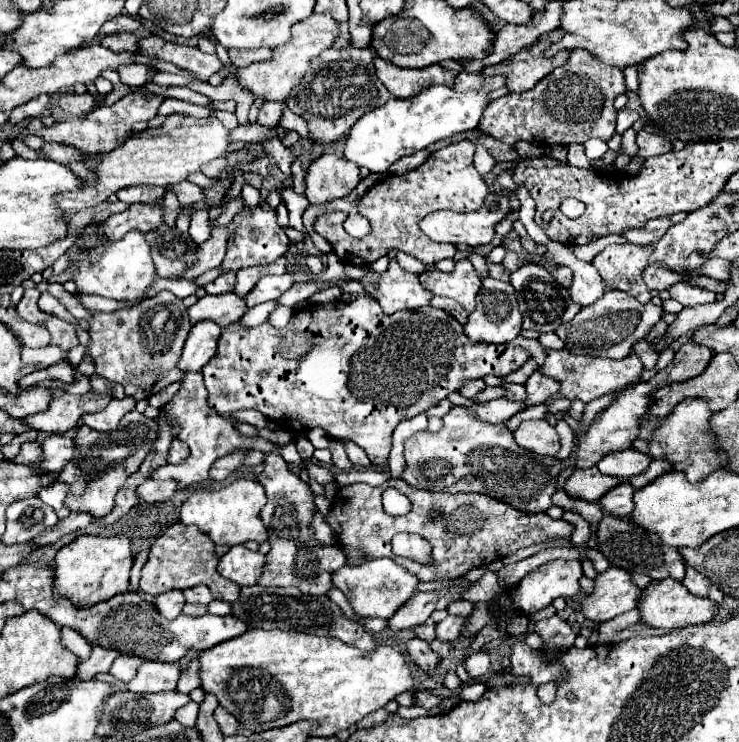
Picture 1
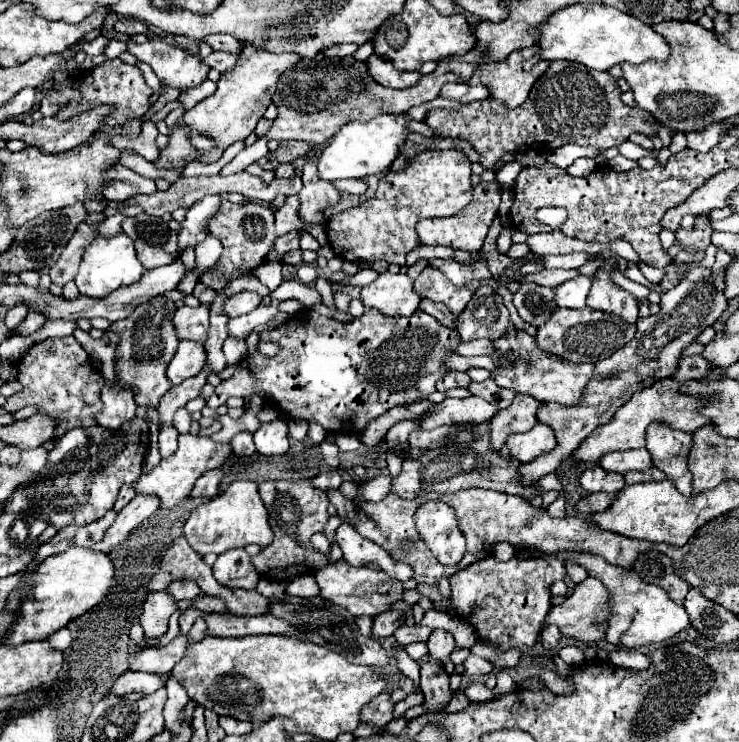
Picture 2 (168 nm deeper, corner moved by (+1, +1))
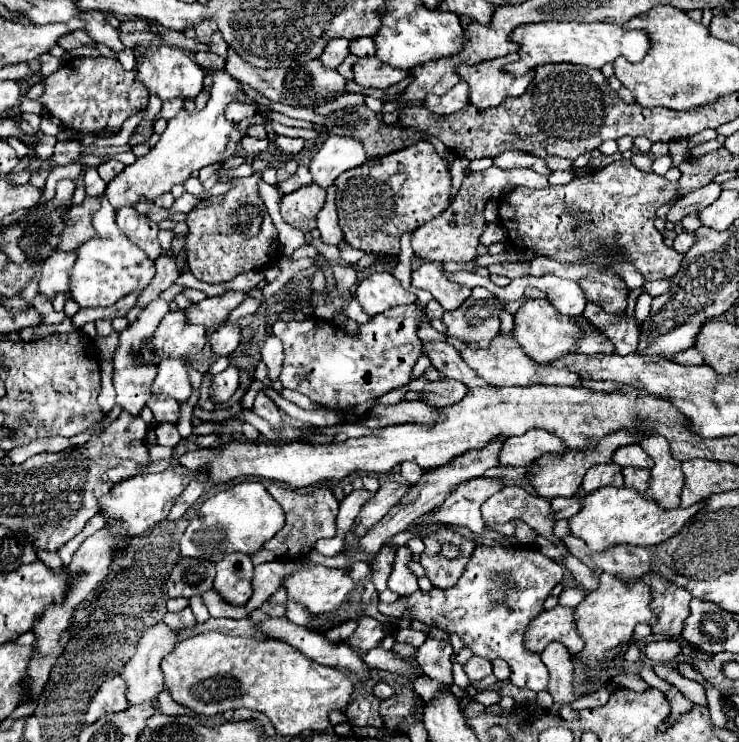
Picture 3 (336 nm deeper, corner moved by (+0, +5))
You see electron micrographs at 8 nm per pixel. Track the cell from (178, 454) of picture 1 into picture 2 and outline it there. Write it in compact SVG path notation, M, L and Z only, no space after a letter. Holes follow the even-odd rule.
M162 426L160 434L158 434L158 448L160 448L160 456L168 458L176 452L178 446L178 432L174 426Z

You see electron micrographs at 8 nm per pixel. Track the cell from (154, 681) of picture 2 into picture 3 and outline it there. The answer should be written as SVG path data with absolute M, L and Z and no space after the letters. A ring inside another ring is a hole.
M113 676L107 682L103 682L87 708L85 722L91 724L91 722L99 720L99 716L105 716L107 712L119 712L119 710L127 708L129 702L127 702L125 694L127 694L127 682L121 676Z

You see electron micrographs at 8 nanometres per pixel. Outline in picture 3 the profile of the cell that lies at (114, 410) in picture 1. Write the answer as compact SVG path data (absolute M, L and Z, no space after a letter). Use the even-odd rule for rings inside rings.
M159 296L159 298L155 298L155 300L139 314L139 318L137 318L129 328L125 328L125 330L119 334L119 346L117 346L115 356L113 356L113 364L115 364L113 386L115 386L115 392L117 392L115 402L117 402L125 412L129 412L131 416L139 416L139 412L141 412L143 406L145 406L145 402L151 398L151 394L153 394L153 392L151 392L151 386L153 386L155 372L157 372L157 366L139 362L139 360L135 358L135 352L141 348L143 338L153 336L155 328L159 326L161 318L163 318L167 312L169 312L169 304Z

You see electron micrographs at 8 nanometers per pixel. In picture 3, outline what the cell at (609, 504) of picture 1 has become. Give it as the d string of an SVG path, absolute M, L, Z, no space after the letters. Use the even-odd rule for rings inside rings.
M571 496L571 498L555 498L551 502L551 508L555 512L555 520L571 518L581 510L581 498L575 498L575 496Z

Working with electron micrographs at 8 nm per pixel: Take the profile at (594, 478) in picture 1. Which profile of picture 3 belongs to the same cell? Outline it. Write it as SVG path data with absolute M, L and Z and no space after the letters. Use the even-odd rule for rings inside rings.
M615 462L599 464L599 466L595 466L587 472L581 486L587 494L591 494L591 492L595 492L597 488L603 488L603 486L623 486L621 466L615 464Z

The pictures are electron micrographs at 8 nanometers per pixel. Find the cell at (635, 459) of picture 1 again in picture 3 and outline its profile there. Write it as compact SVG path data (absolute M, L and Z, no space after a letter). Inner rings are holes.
M639 444L633 446L623 446L613 454L613 462L619 464L621 468L625 466L637 466L637 468L651 468L653 460L645 454L645 450Z

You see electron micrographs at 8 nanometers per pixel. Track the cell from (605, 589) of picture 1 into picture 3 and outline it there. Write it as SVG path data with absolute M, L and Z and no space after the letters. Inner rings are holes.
M557 604L551 610L543 610L527 628L527 648L539 652L553 640L565 644L565 648L575 654L581 652L585 642L575 626L575 608Z

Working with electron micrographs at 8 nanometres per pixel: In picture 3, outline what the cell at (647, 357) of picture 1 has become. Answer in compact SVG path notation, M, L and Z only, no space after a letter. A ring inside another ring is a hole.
M689 348L687 352L681 352L681 354L675 354L672 358L675 362L683 365L702 365L703 354L699 354L697 348Z

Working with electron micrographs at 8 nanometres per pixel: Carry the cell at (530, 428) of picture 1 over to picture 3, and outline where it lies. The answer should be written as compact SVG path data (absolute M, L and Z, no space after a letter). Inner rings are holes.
M533 428L521 436L511 436L505 440L499 460L501 466L529 466L529 462L541 458L549 452L563 452L563 442L541 428Z

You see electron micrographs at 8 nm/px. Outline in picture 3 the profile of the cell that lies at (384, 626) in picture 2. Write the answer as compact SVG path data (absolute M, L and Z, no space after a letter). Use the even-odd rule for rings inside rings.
M361 618L357 630L351 634L347 644L351 648L375 648L381 644L381 640L387 636L385 624L381 624L375 618Z

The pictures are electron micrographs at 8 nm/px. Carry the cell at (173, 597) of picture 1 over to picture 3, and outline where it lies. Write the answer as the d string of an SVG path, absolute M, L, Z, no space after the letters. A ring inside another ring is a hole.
M157 622L149 628L145 628L145 632L141 632L139 642L135 646L137 650L121 672L121 676L127 680L127 700L129 700L129 704L153 700L163 690L163 672L159 668L159 662L175 648L175 644L177 644L177 632L171 630L165 622Z

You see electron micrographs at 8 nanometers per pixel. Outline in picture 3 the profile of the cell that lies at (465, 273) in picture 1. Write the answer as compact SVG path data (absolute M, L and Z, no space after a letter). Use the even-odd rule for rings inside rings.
M425 262L421 264L413 274L411 274L411 284L421 290L429 290L433 298L445 308L445 310L455 310L471 296L471 290L467 286L461 286L453 280L447 278L443 268L435 262Z

